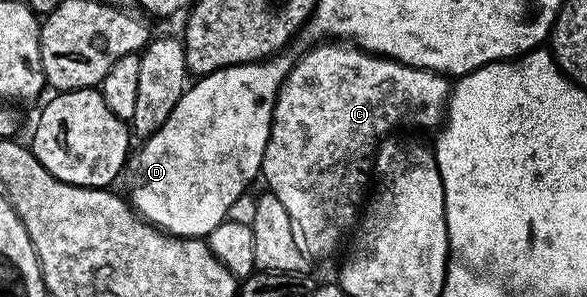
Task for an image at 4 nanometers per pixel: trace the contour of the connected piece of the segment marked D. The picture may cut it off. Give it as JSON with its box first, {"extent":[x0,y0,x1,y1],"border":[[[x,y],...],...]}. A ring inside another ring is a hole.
{"extent":[122,54,293,238],"border":[[[277,54],[259,64],[232,64],[189,83],[178,106],[170,110],[170,118],[128,157],[122,184],[128,187],[126,199],[133,209],[161,232],[181,238],[206,238],[214,226],[227,220],[230,206],[249,191],[248,183],[261,175],[276,95],[293,63],[288,54]]]}

